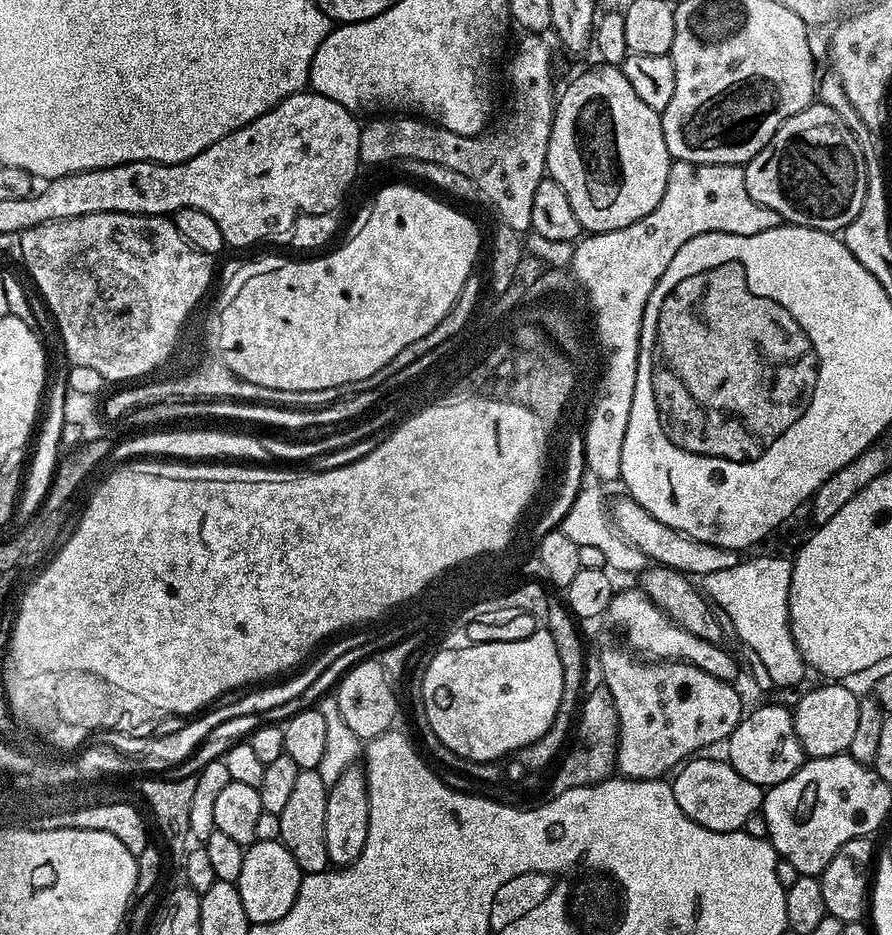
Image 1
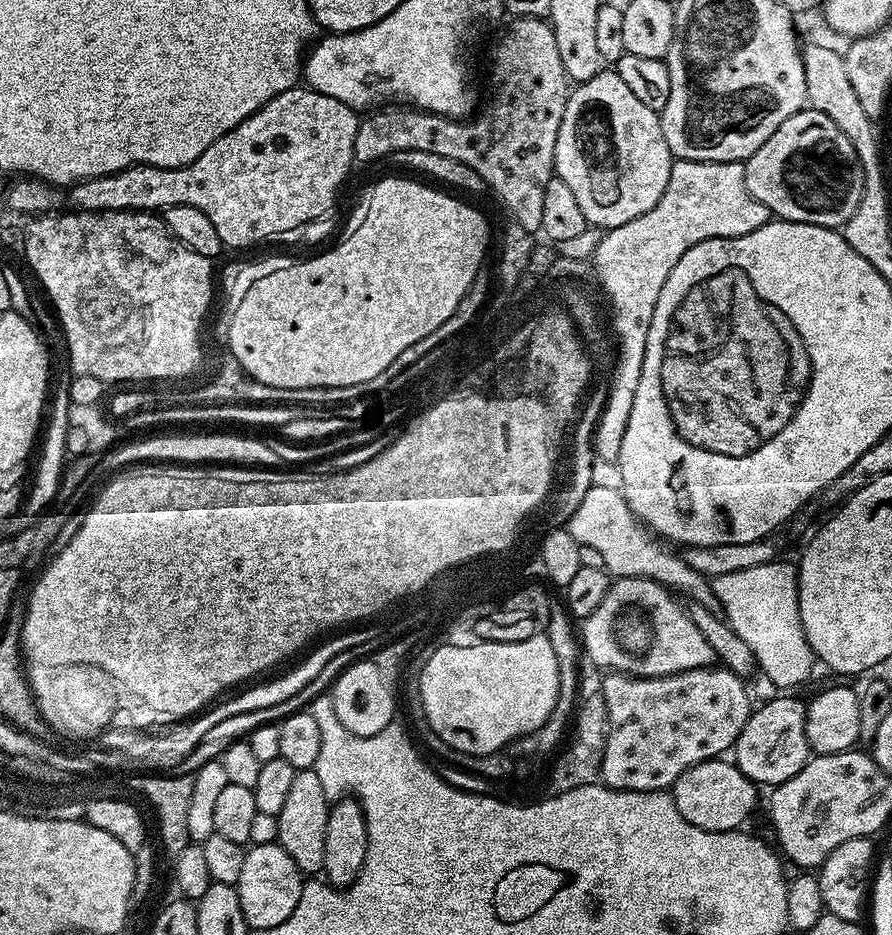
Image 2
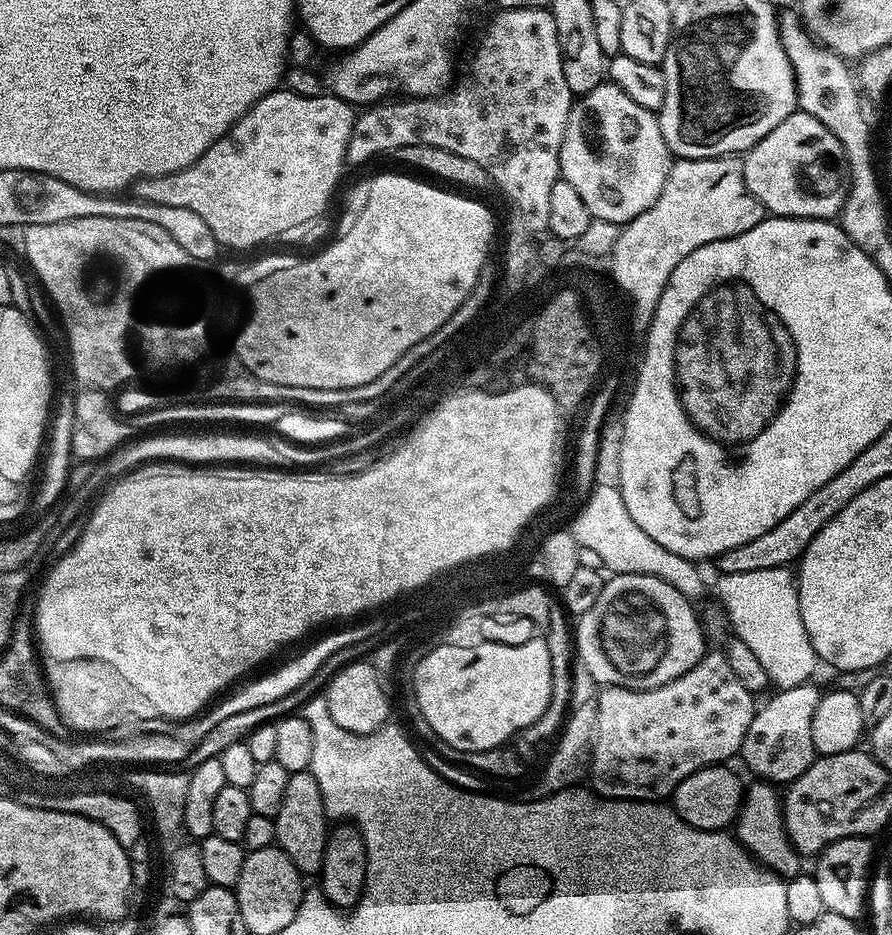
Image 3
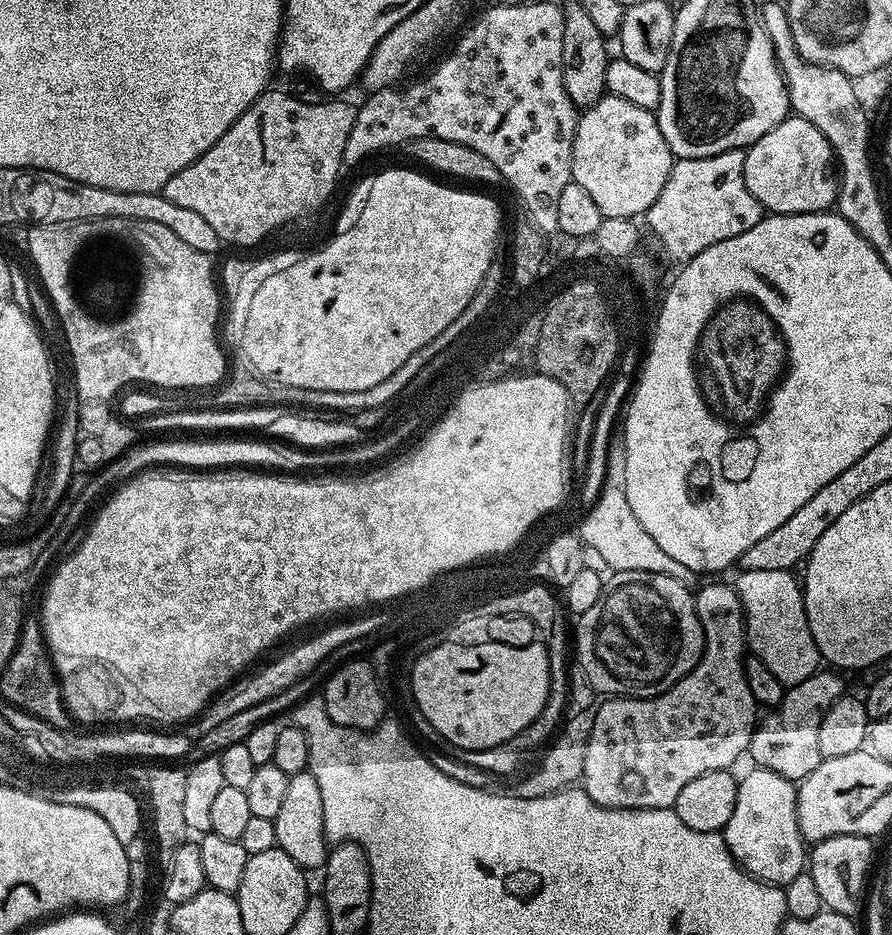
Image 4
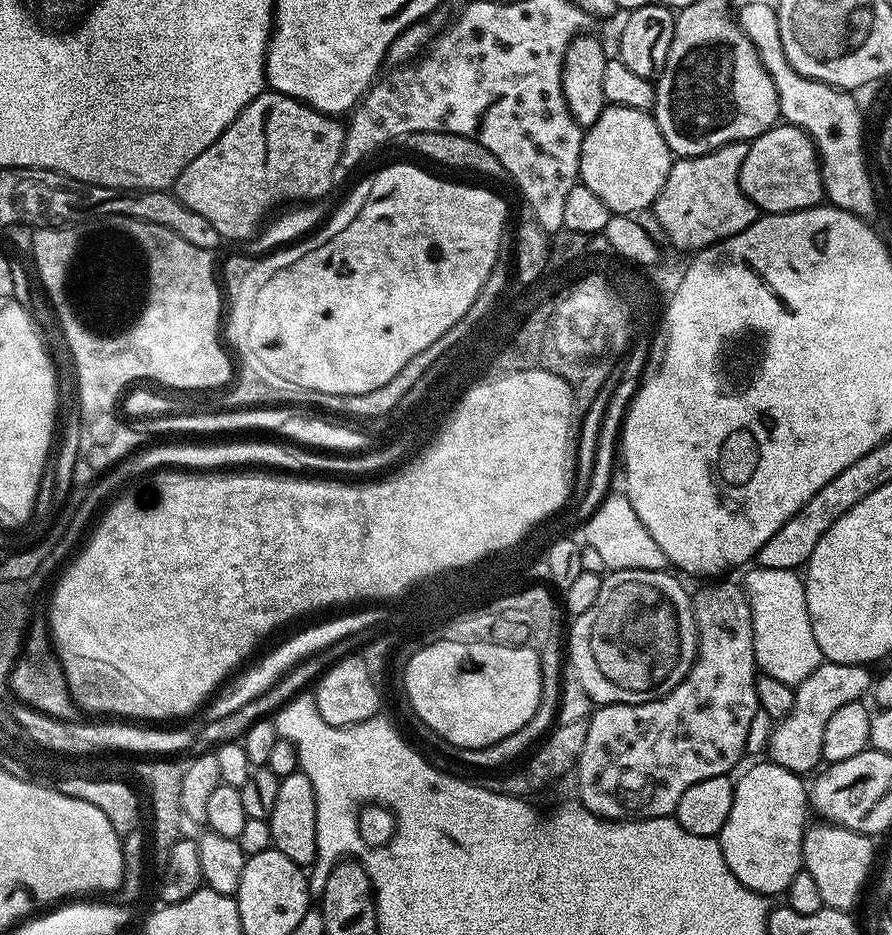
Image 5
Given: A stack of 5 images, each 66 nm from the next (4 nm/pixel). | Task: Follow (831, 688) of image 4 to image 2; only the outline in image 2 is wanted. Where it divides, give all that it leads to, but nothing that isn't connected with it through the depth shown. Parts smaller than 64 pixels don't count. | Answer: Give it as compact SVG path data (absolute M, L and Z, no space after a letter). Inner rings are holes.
M776 694L773 700L757 707L749 715L742 734L738 734L734 745L734 763L748 780L757 786L775 786L794 778L798 770L810 759L806 738L806 704L795 700L792 694Z

